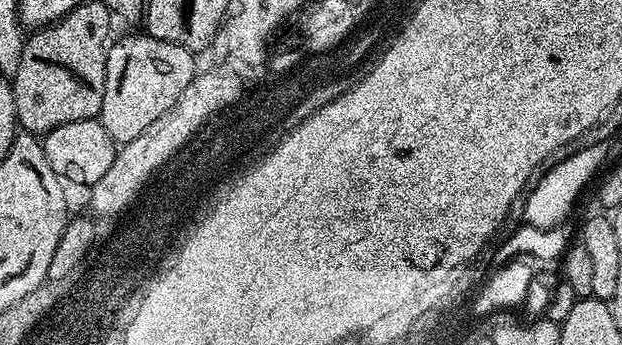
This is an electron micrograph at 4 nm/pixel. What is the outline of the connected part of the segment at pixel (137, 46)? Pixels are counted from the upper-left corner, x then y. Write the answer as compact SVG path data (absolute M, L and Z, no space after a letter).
M150 36L112 41L107 51L107 75L101 121L109 136L122 144L140 136L157 117L169 109L197 73L196 55L165 40Z

